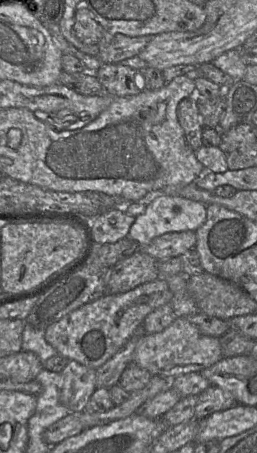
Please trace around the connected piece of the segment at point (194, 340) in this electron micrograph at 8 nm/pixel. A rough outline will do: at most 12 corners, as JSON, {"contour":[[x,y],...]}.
{"contour":[[187,317],[145,334],[132,361],[173,379],[223,358]]}

